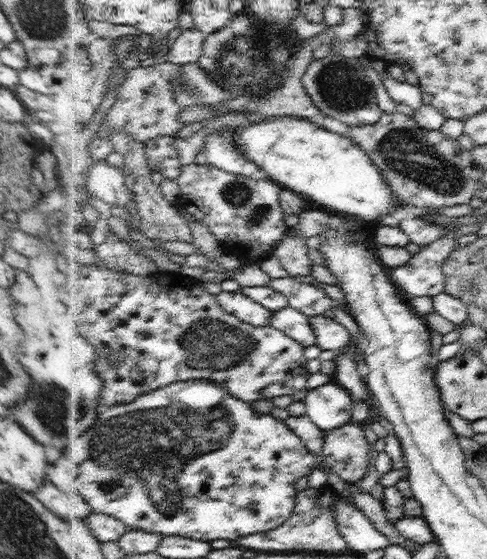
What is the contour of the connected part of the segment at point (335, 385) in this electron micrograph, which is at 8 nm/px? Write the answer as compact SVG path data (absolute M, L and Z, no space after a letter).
M336 381L310 390L305 403L307 414L326 432L351 423L356 406L351 391Z

